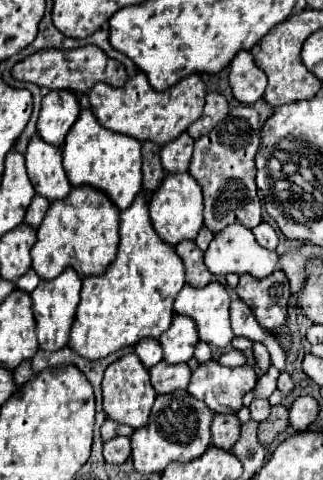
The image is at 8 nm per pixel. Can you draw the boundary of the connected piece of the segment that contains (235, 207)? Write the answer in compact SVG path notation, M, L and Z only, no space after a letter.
M238 105L230 109L230 113L222 119L222 123L218 123L208 135L196 139L194 155L188 171L204 191L204 225L212 233L224 229L230 223L242 223L244 227L254 229L262 221L262 203L254 183L254 177L256 177L254 155L258 151L258 145L260 145L260 121L258 121L258 111L252 105Z

